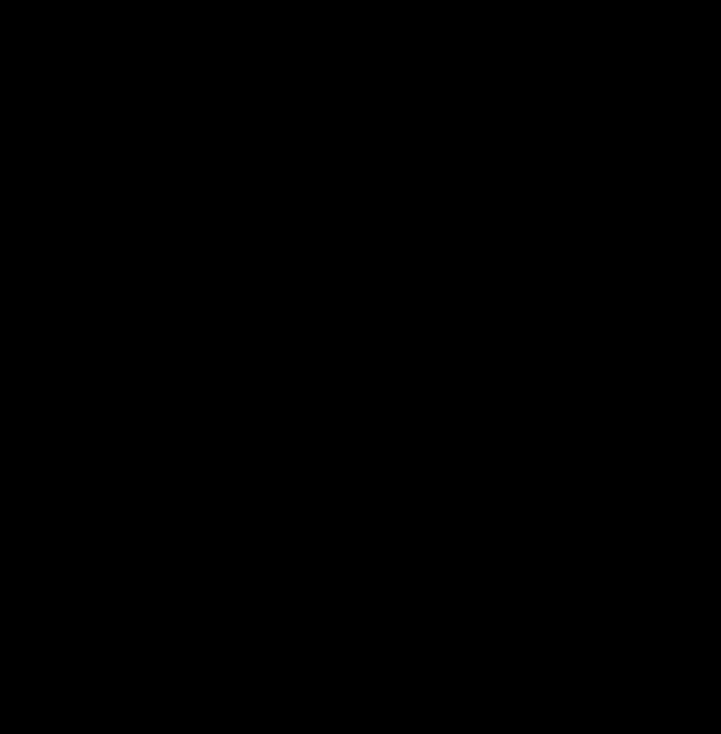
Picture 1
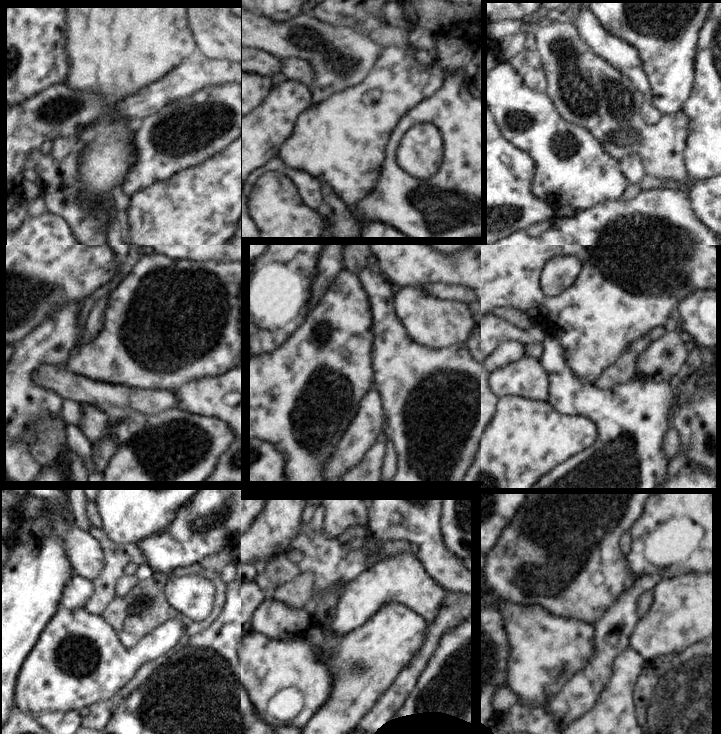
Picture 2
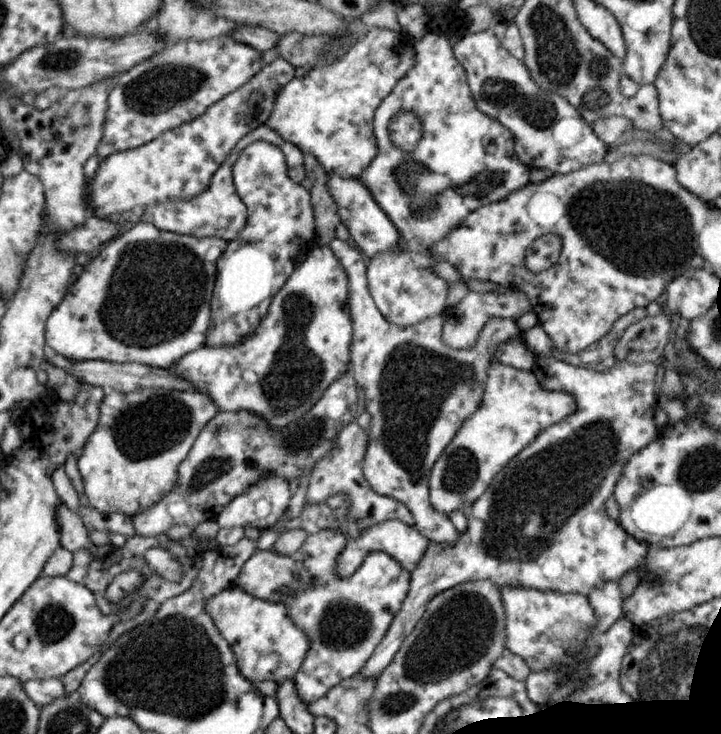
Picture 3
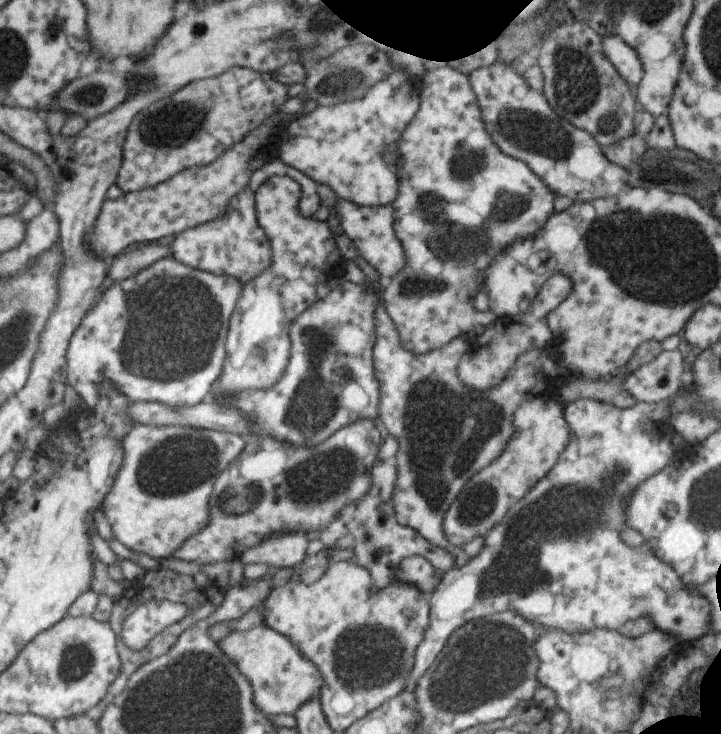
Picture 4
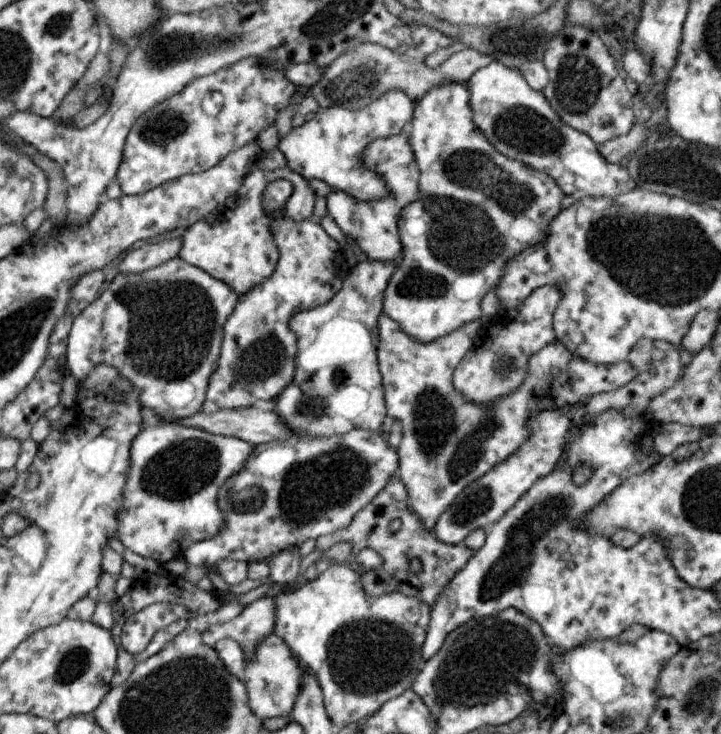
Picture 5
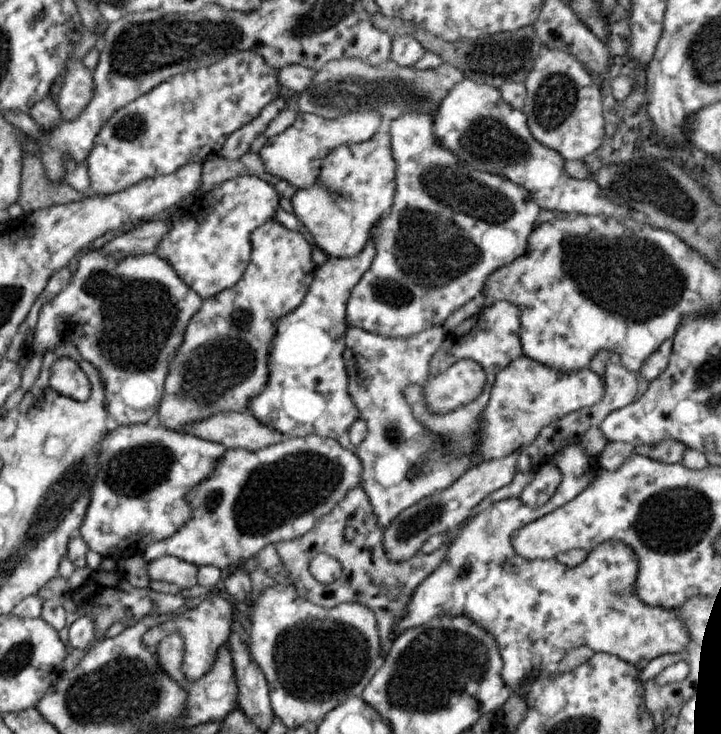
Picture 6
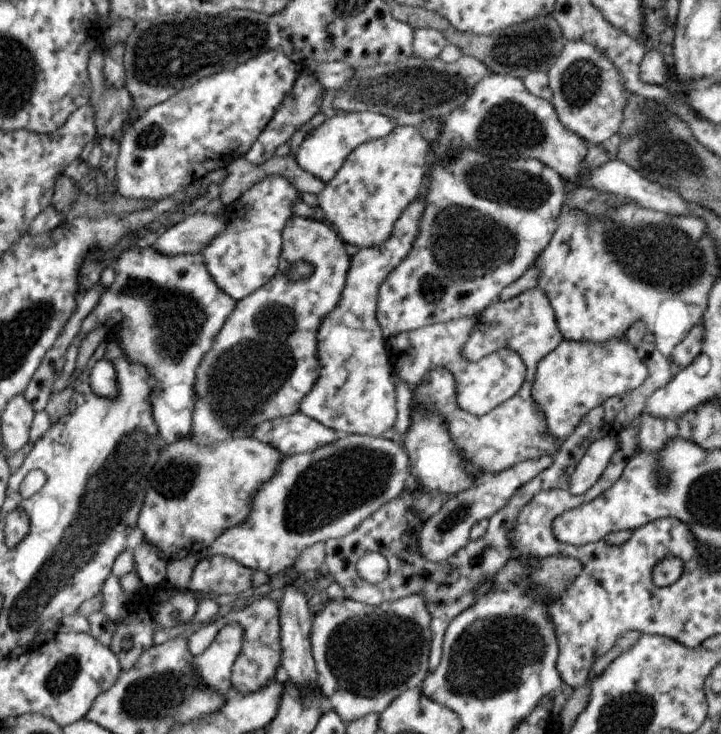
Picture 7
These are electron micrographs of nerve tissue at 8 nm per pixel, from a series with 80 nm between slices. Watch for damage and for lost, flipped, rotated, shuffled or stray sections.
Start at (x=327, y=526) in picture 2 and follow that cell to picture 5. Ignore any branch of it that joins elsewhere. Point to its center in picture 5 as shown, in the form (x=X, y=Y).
(x=440, y=563)

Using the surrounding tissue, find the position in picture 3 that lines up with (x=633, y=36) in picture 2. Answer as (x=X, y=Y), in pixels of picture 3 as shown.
(x=612, y=4)

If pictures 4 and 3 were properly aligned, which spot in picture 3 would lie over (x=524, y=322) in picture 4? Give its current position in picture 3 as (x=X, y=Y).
(x=505, y=292)

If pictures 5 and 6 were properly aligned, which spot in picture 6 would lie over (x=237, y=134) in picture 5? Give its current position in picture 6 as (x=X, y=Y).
(x=211, y=133)

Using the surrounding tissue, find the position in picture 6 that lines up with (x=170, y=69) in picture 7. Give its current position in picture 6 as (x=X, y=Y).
(x=147, y=65)

